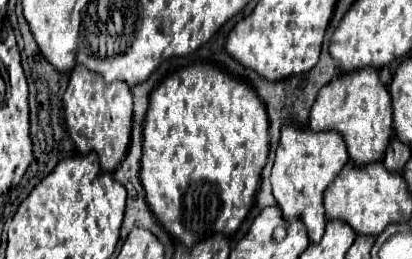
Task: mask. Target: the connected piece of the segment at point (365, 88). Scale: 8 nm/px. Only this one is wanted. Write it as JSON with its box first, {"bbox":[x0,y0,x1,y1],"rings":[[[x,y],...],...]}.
{"bbox":[308,67,392,165],"rings":[[[366,67],[348,75],[340,75],[330,81],[330,85],[322,87],[312,111],[308,127],[312,131],[334,129],[344,135],[348,145],[348,155],[354,165],[362,165],[366,161],[382,161],[382,153],[390,143],[390,127],[392,127],[392,97],[386,85],[380,81],[378,69]]]}

